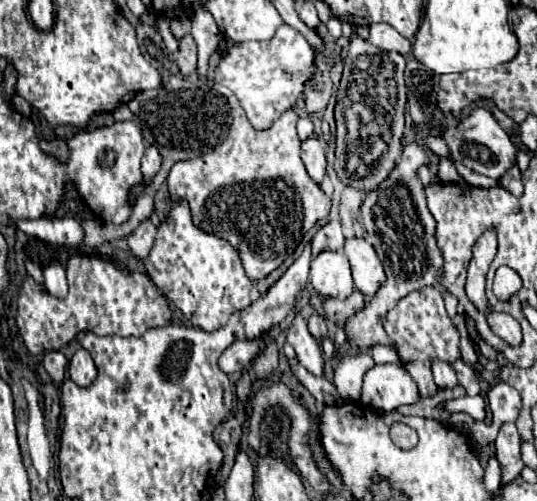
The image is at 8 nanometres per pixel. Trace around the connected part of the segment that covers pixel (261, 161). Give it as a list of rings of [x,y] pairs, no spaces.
[[[233,97],[231,105],[231,115],[233,115],[233,125],[229,129],[227,139],[215,147],[211,153],[201,155],[199,159],[191,161],[179,161],[171,169],[167,177],[169,193],[175,199],[187,199],[191,205],[191,213],[195,219],[197,227],[203,227],[203,231],[219,235],[221,239],[229,239],[237,235],[237,241],[229,241],[241,255],[243,267],[247,271],[247,277],[253,281],[265,279],[273,269],[277,269],[287,255],[291,255],[297,245],[301,243],[303,235],[323,217],[329,215],[331,201],[329,197],[321,191],[319,185],[311,181],[311,177],[305,171],[305,165],[301,161],[301,139],[297,135],[297,113],[291,109],[283,113],[275,125],[267,131],[255,131],[243,109],[239,106],[239,101]]]

